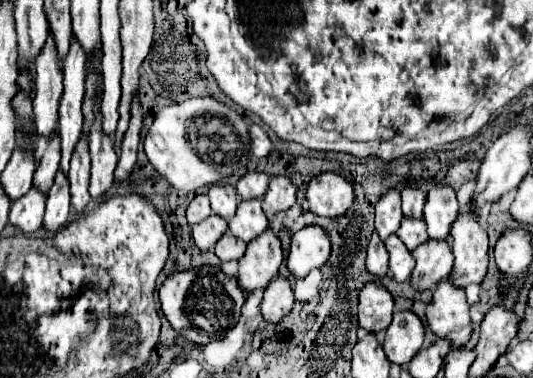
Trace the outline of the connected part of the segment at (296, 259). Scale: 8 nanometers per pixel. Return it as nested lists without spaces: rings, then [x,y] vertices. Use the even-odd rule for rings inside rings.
[[[310,225],[292,235],[288,269],[296,277],[306,277],[314,267],[322,267],[330,257],[330,237],[320,225]]]

